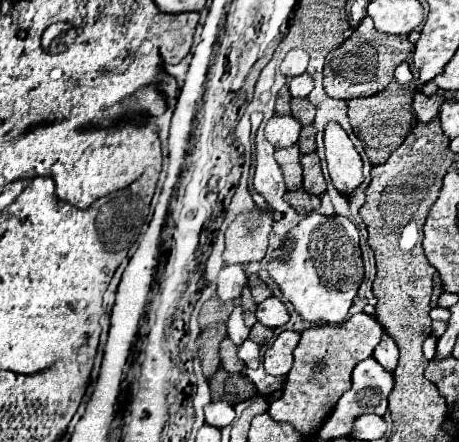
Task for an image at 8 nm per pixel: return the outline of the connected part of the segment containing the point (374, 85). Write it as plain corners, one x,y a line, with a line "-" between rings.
364,17
354,33
326,57
324,67
324,89
334,99
350,101
354,97
370,97
388,87
394,79
394,69
410,57
414,45
406,39
406,35
386,35
374,27
370,17

